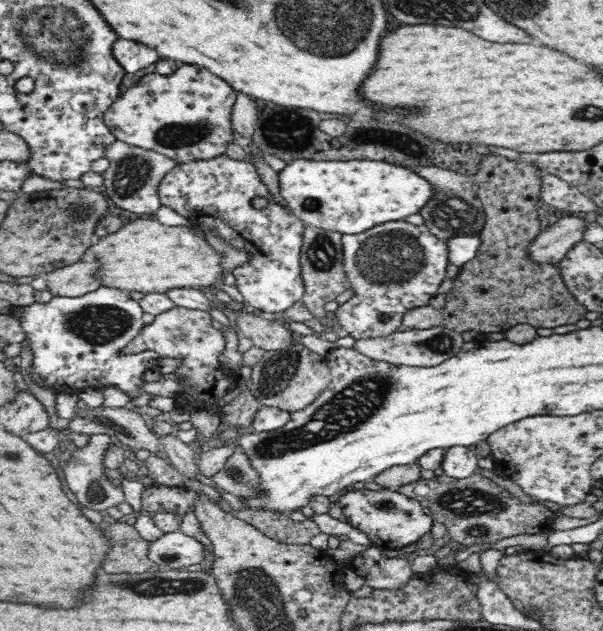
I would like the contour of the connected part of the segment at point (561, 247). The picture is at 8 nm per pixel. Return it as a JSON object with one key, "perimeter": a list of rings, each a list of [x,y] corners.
{"perimeter":[[[566,215],[552,226],[544,226],[540,235],[527,247],[527,258],[537,265],[555,265],[583,240],[584,220]]]}

